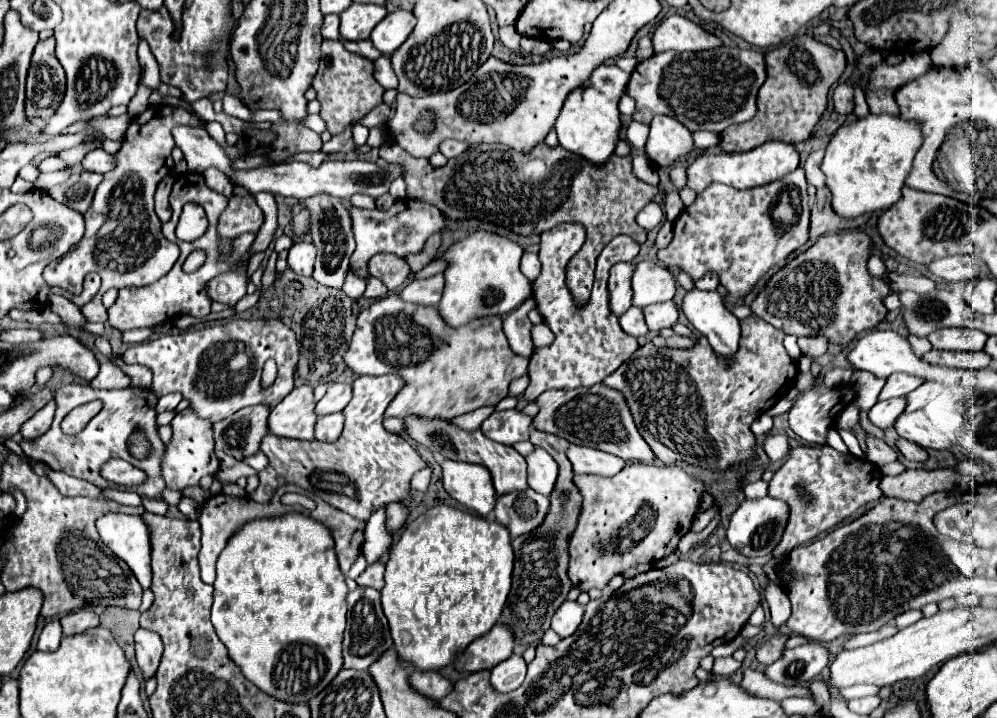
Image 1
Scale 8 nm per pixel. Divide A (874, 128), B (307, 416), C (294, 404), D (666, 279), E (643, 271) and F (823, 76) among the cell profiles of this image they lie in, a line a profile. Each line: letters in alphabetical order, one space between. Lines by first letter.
A
B C
D E
F

